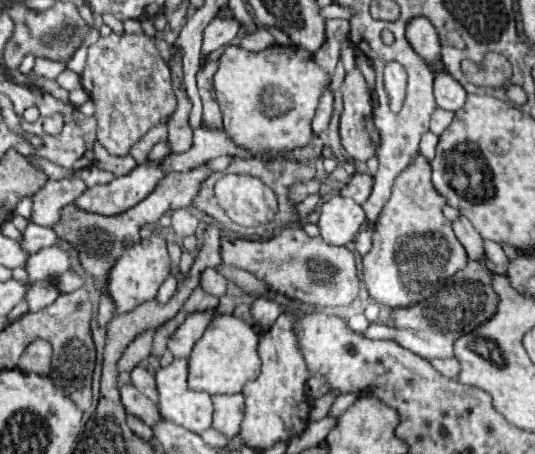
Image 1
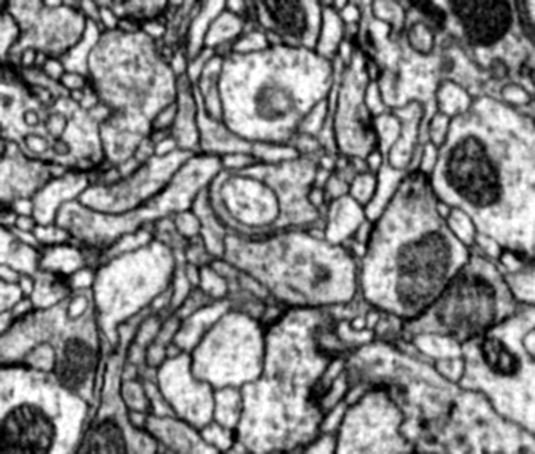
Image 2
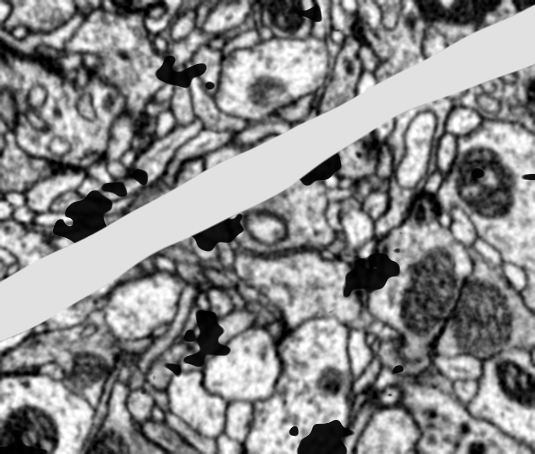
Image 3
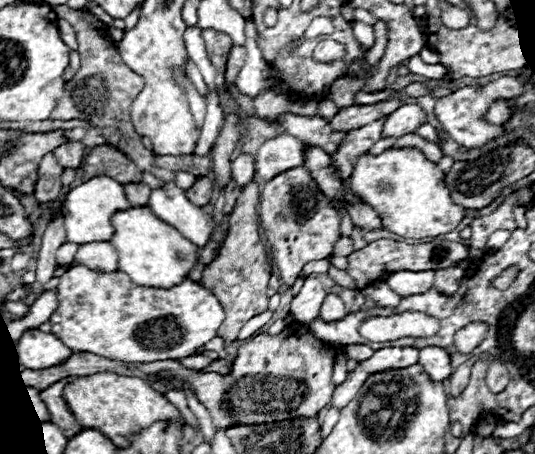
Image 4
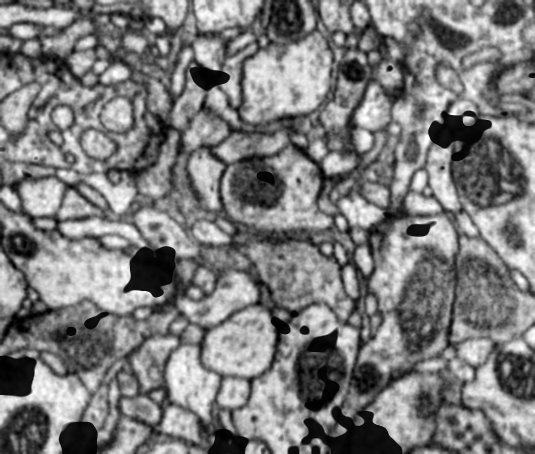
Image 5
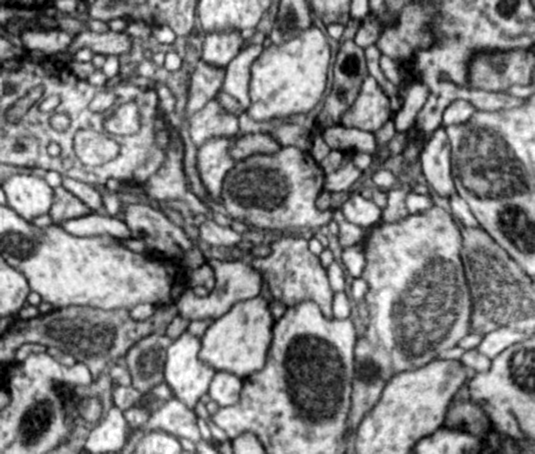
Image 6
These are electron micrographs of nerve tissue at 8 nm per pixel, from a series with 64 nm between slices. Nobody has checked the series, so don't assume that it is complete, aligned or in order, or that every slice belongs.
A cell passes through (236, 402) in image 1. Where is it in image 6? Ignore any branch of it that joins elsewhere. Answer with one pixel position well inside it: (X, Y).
(225, 389)

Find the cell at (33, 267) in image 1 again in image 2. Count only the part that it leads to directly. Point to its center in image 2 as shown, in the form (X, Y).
(61, 259)

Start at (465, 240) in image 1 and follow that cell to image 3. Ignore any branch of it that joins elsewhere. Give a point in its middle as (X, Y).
(463, 229)

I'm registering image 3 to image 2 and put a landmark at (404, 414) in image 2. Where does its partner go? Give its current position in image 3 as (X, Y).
(414, 433)

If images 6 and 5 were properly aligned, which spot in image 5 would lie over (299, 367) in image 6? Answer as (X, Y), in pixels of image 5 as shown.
(305, 368)

